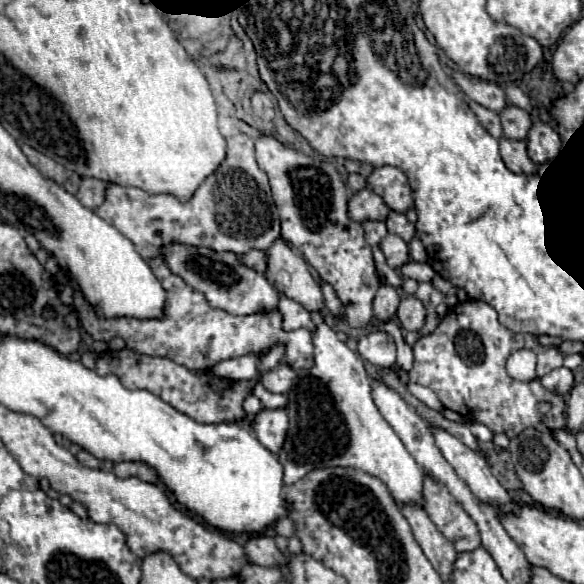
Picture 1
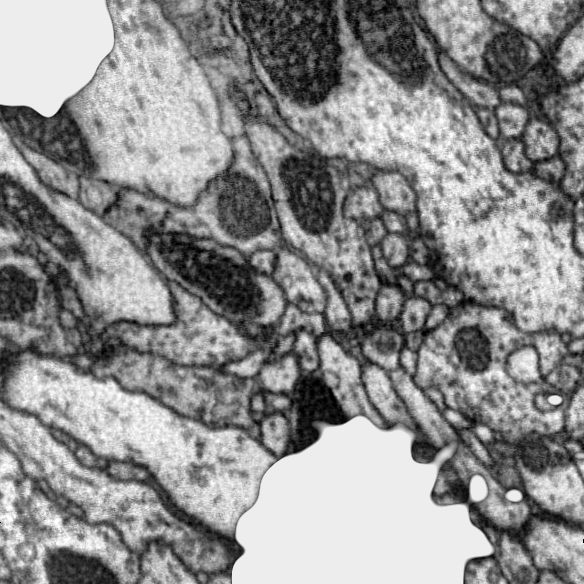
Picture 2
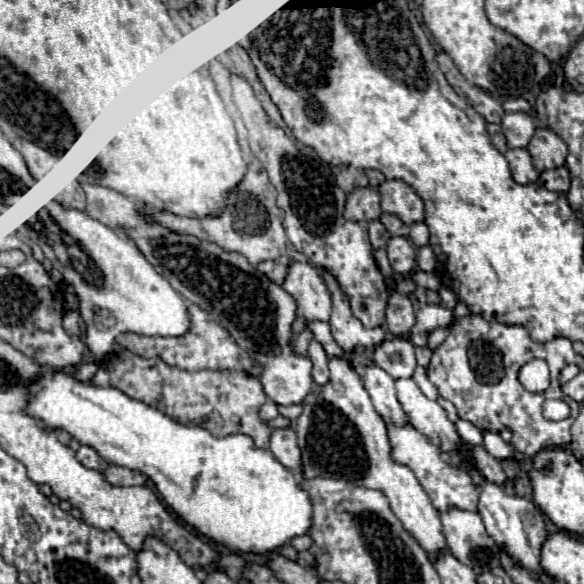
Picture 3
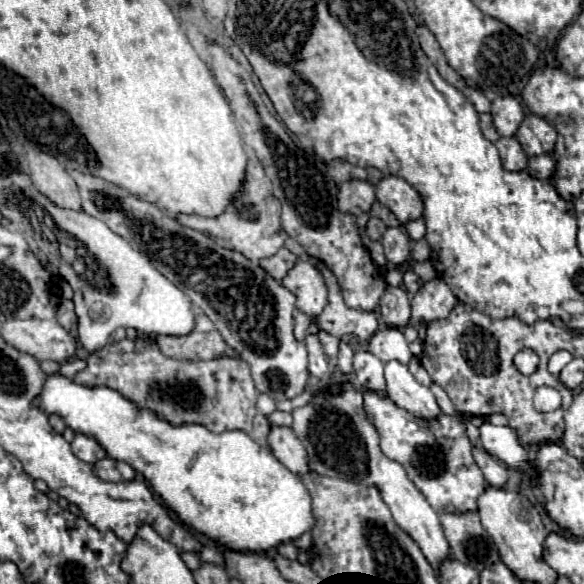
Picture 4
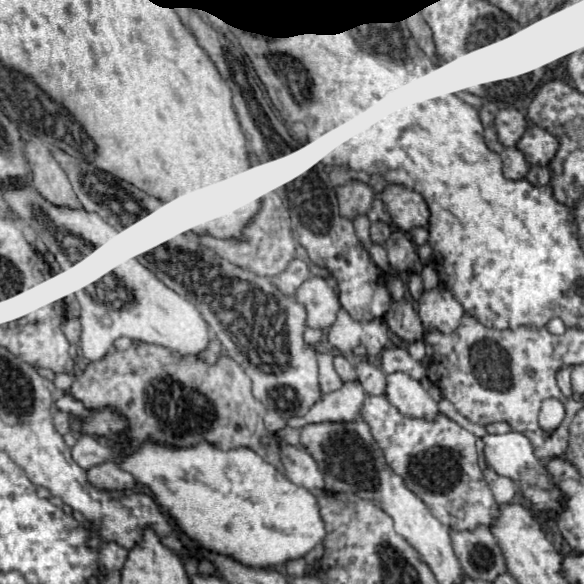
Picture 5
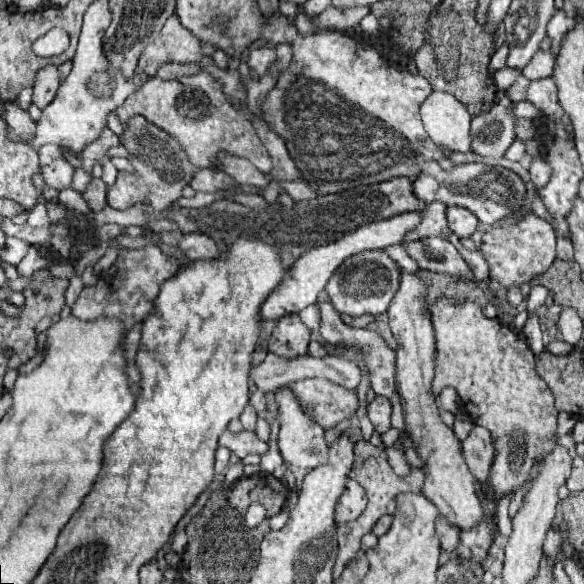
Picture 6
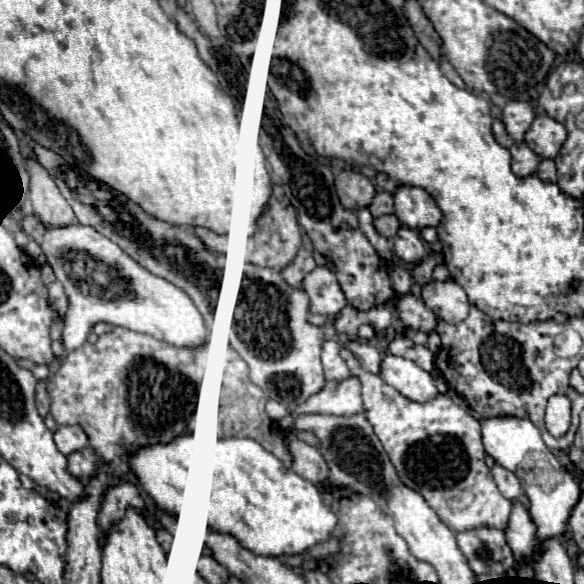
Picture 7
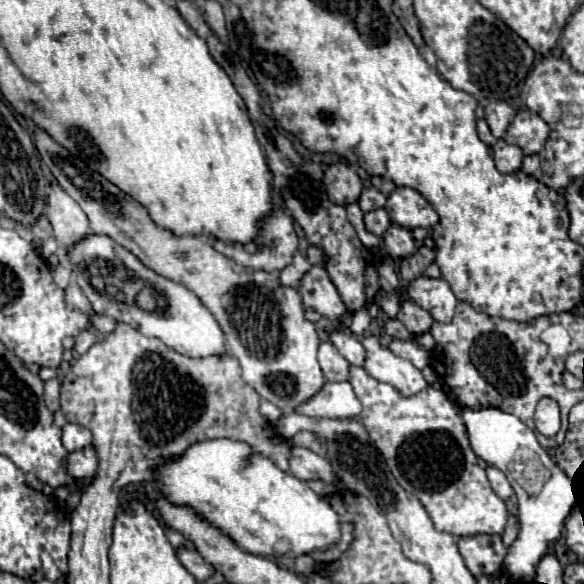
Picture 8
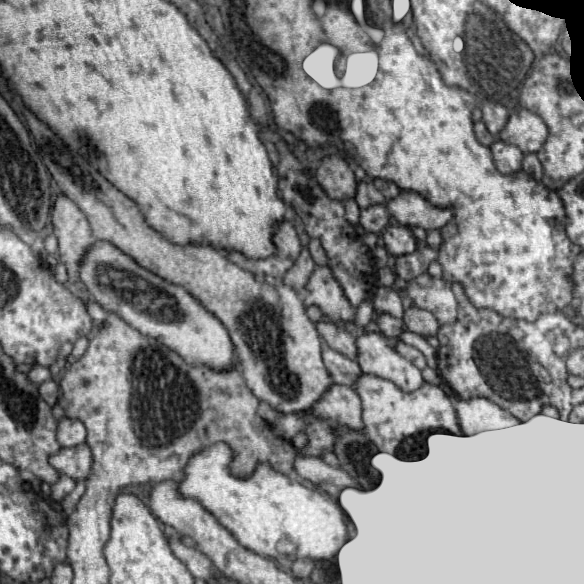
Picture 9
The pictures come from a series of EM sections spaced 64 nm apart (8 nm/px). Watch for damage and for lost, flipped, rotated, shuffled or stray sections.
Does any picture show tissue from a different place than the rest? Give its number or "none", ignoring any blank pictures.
6

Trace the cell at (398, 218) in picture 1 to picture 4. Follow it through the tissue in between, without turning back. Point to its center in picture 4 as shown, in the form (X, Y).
(380, 211)

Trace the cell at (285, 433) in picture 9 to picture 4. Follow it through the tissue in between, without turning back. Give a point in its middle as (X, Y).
(340, 438)

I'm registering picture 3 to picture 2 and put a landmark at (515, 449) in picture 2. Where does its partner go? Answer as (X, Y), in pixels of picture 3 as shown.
(522, 458)

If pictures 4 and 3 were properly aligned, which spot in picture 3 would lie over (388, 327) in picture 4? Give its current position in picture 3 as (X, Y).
(396, 338)

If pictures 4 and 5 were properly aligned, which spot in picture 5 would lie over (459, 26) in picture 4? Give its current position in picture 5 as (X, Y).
(453, 13)

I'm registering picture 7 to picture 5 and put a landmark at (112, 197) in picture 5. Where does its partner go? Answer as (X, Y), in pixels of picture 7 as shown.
(106, 206)

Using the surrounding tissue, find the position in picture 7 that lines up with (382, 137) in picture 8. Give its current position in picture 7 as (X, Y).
(388, 138)

